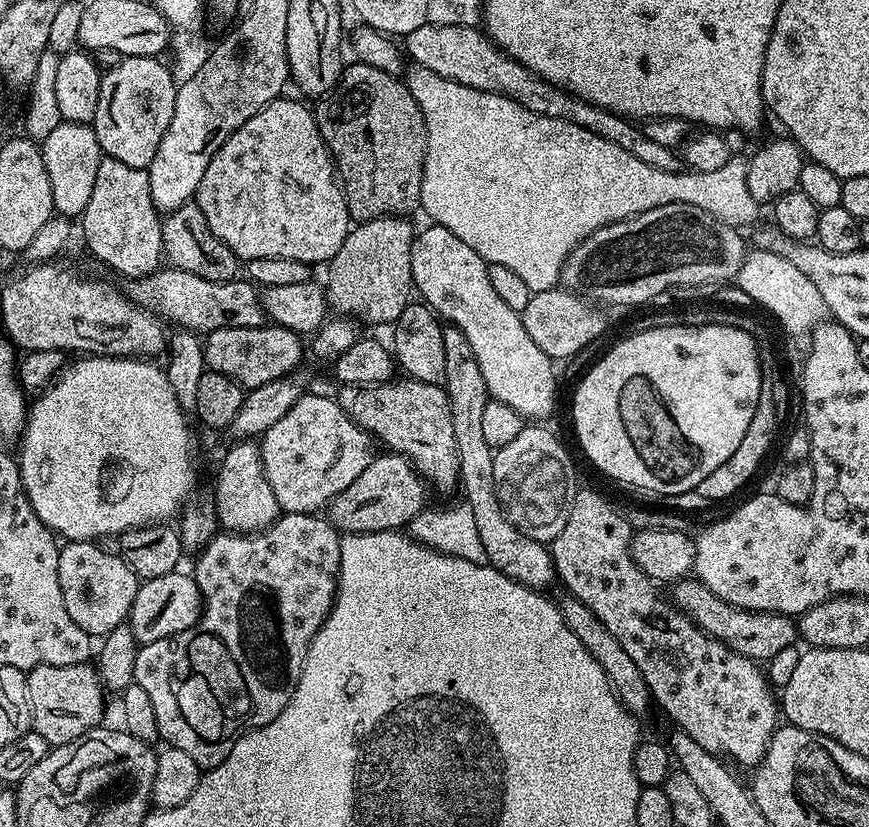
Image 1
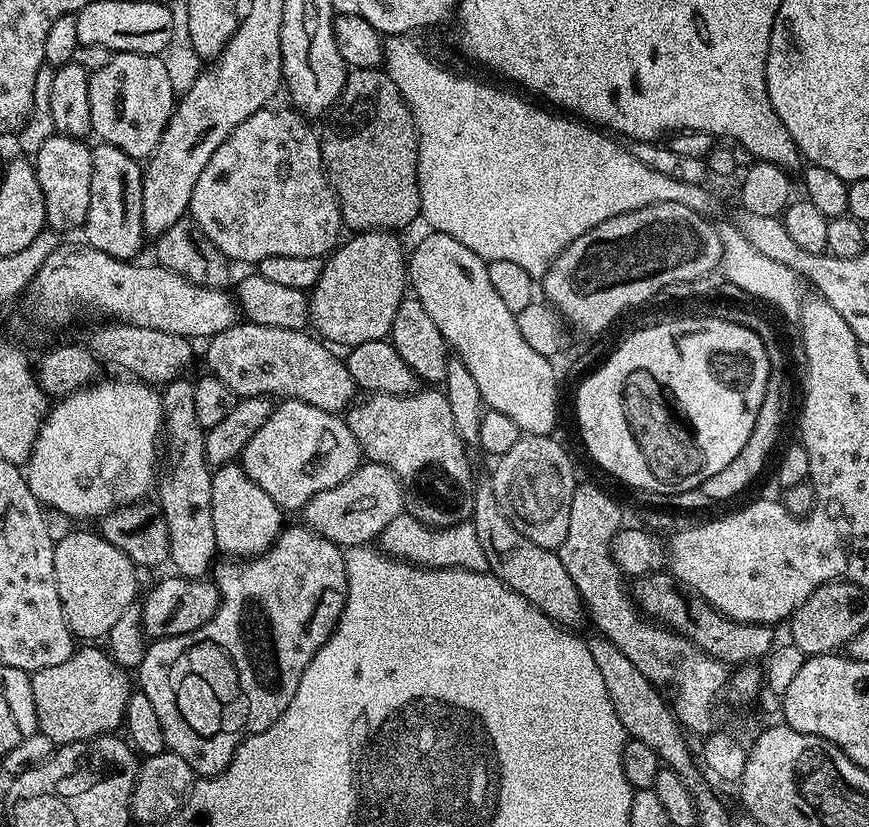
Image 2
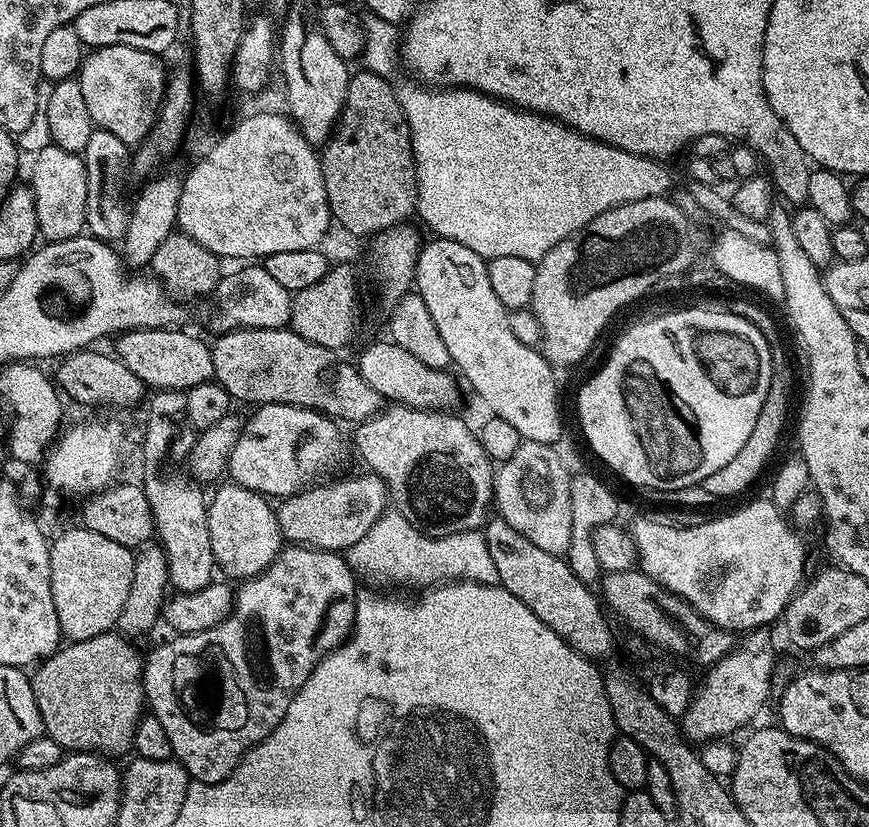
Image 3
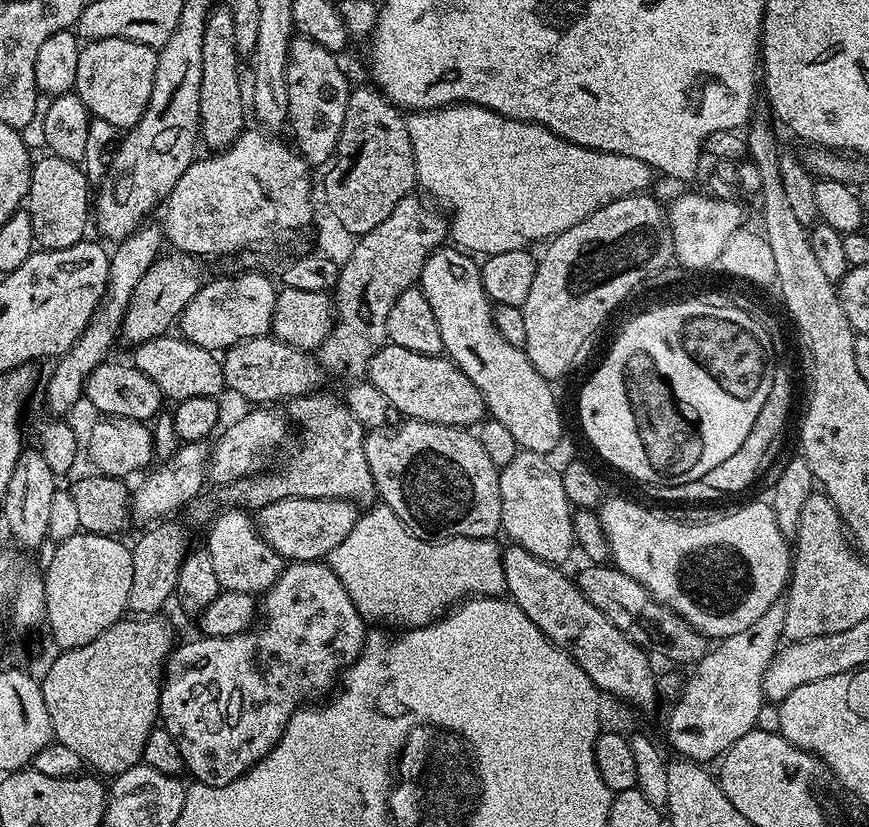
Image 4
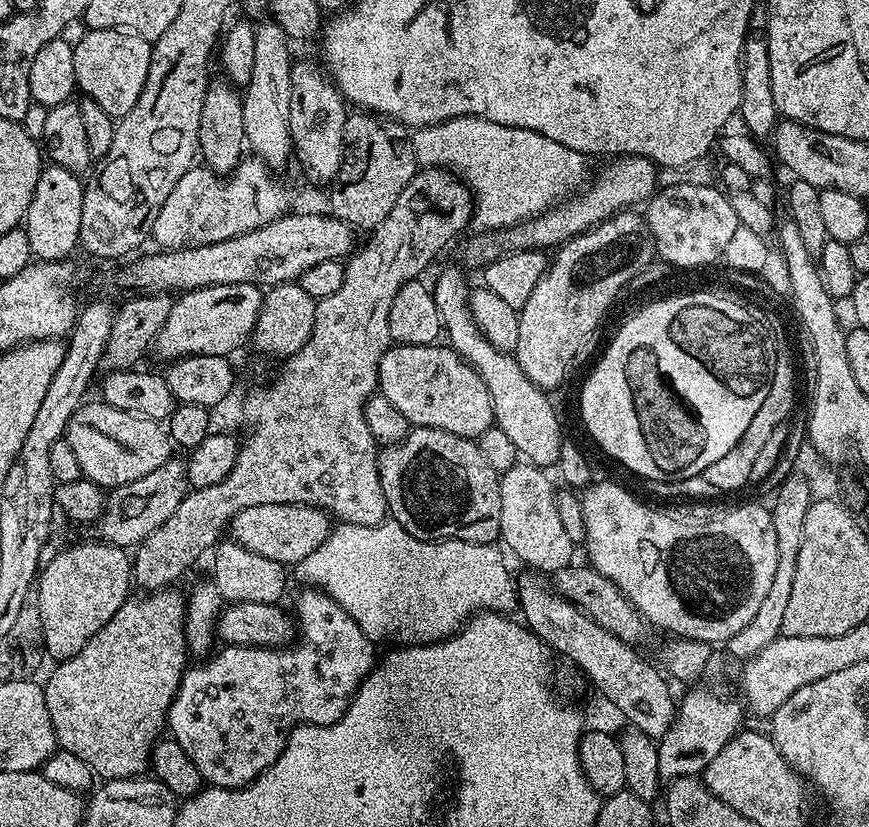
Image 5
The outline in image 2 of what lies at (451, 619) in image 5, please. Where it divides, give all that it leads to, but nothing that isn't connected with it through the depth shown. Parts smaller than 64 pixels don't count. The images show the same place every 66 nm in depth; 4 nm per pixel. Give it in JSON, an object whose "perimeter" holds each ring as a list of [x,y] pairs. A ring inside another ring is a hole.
{"perimeter":[[[405,510],[398,518],[394,518],[394,522],[390,522],[390,526],[386,526],[386,530],[378,538],[378,544],[389,556],[407,560],[409,564],[421,568],[465,568],[471,572],[488,571],[486,554],[482,550],[482,545],[478,543],[478,534],[474,534],[471,522],[445,528],[431,528]]]}

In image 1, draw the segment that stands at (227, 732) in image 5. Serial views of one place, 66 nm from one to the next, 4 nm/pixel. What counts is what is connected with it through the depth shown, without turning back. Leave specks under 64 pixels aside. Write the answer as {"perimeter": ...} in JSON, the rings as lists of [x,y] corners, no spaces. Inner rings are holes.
{"perimeter":[[[286,512],[277,516],[275,522],[261,532],[230,532],[217,531],[211,542],[205,548],[200,549],[195,557],[196,569],[194,575],[196,585],[200,591],[200,599],[204,602],[204,611],[198,621],[189,630],[179,634],[167,636],[156,642],[143,644],[135,656],[135,683],[142,686],[142,690],[149,695],[153,703],[155,722],[158,724],[158,738],[164,744],[185,751],[194,762],[198,763],[201,770],[207,770],[218,766],[229,756],[233,742],[249,728],[261,728],[266,726],[292,700],[292,689],[296,686],[296,679],[300,677],[300,667],[304,665],[304,655],[308,652],[308,643],[314,638],[314,634],[324,624],[324,620],[330,614],[332,604],[336,601],[336,575],[340,573],[340,537],[331,519],[323,515],[310,512]]]}

